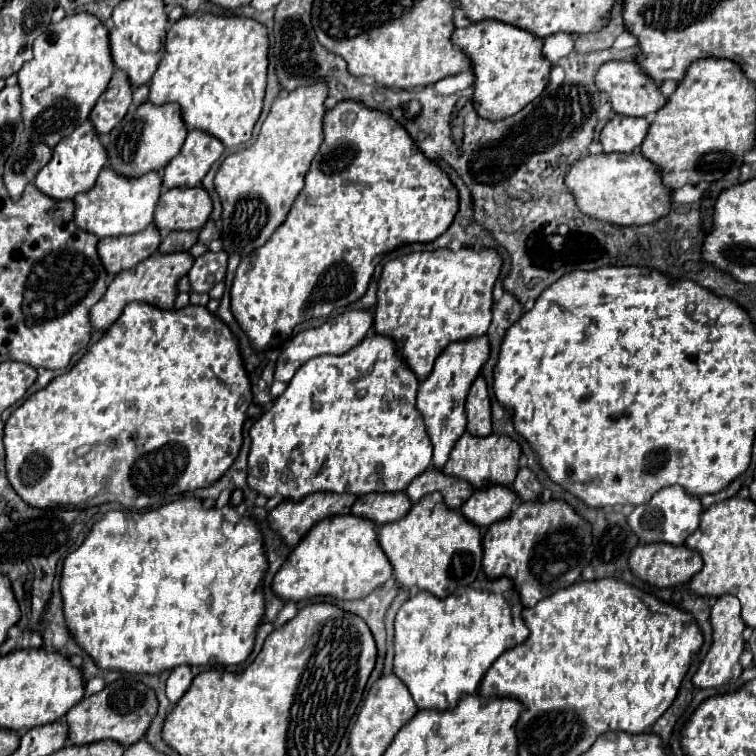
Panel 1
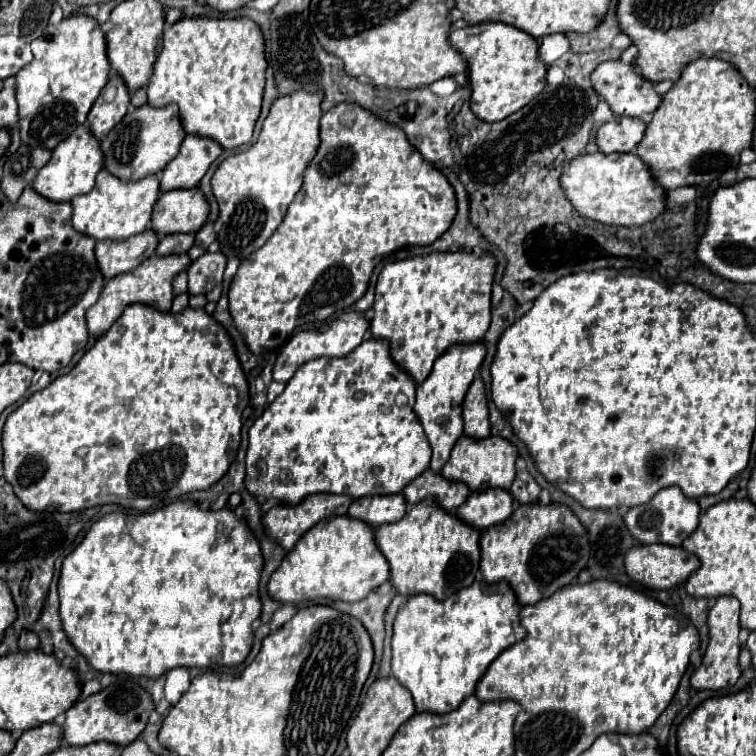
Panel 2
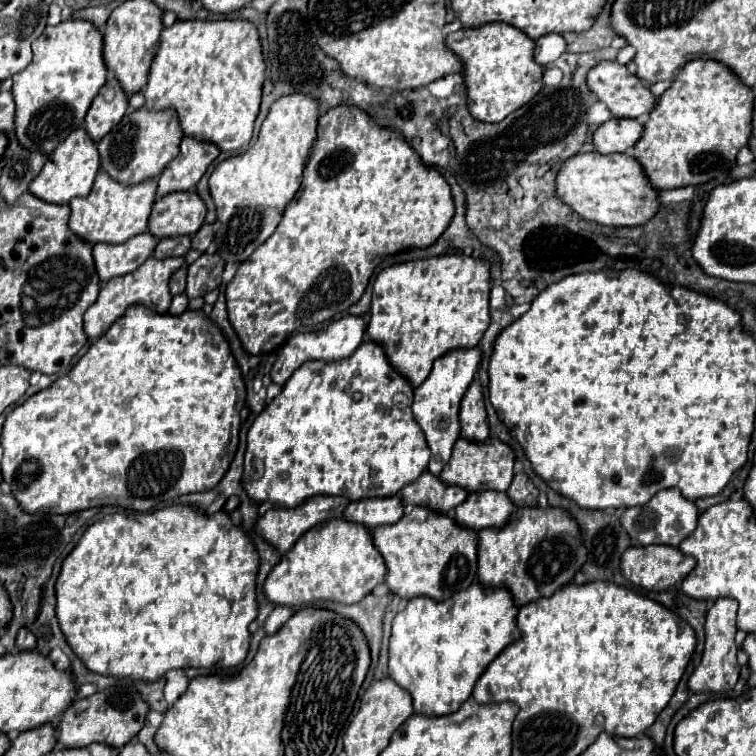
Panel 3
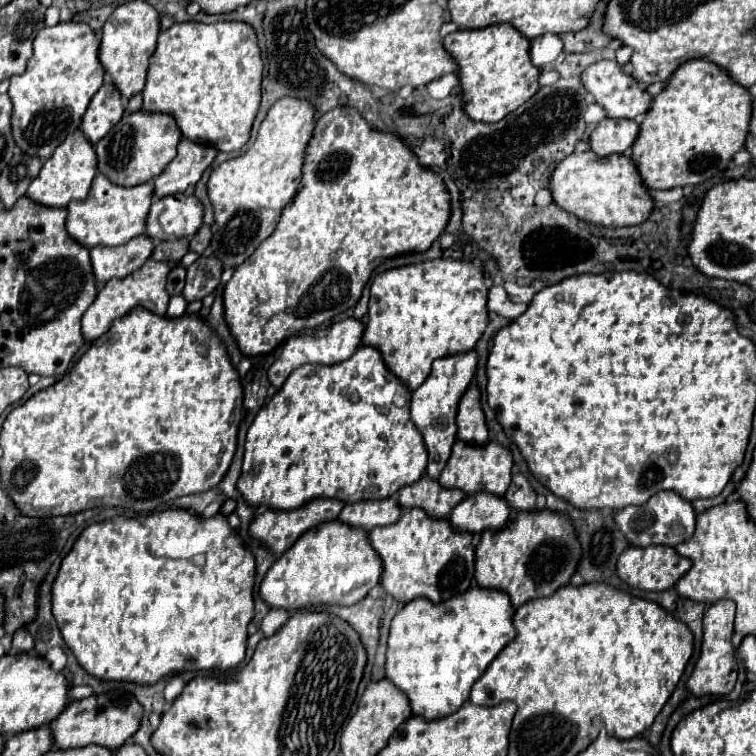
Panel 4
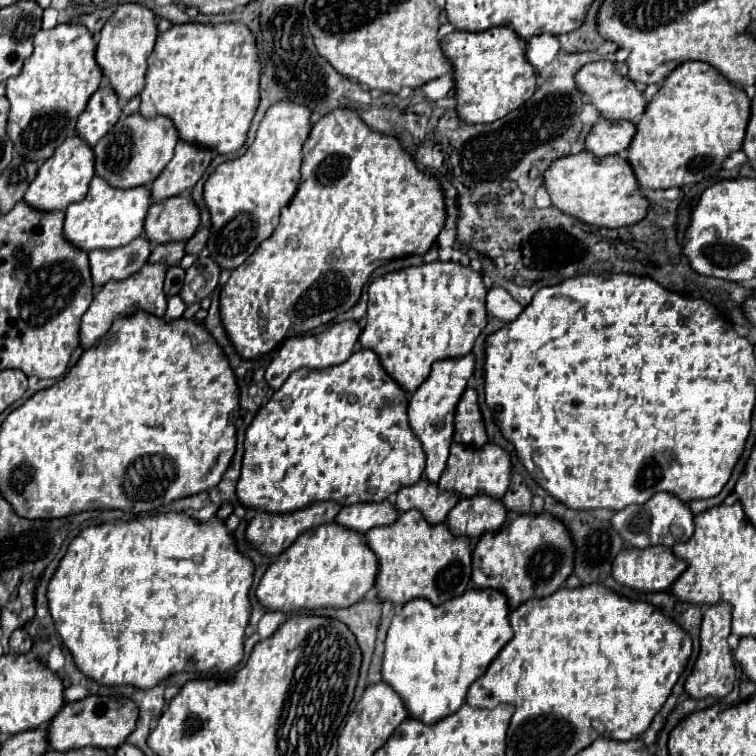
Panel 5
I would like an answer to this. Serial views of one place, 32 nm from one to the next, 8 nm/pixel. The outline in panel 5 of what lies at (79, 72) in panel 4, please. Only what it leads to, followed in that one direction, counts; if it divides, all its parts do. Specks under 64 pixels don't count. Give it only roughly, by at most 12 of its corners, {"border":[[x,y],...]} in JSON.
{"border":[[82,24],[40,30],[8,136],[48,160],[102,82]]}

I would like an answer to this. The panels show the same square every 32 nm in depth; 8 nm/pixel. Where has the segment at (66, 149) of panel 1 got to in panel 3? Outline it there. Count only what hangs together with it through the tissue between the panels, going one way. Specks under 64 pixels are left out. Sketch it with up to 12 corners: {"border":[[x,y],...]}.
{"border":[[76,128],[30,184],[44,202],[86,196],[100,170],[96,142]]}

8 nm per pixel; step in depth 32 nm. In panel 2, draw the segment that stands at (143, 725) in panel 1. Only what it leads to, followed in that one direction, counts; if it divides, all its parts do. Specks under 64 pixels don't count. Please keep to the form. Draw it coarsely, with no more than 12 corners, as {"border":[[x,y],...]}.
{"border":[[136,682],[78,700],[64,720],[72,746],[128,746],[156,704]]}

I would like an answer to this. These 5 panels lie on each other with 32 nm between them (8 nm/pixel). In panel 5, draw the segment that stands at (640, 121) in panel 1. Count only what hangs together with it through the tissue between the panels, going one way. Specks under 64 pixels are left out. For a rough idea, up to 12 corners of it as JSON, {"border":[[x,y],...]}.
{"border":[[600,120],[586,150],[602,158],[626,150],[636,134],[628,120]]}

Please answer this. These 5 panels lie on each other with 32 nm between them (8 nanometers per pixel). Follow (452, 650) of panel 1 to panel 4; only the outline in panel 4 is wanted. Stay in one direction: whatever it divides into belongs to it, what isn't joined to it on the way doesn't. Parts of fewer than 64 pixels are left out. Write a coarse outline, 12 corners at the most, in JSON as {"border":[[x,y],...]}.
{"border":[[506,592],[410,600],[386,678],[448,716],[516,638]]}

